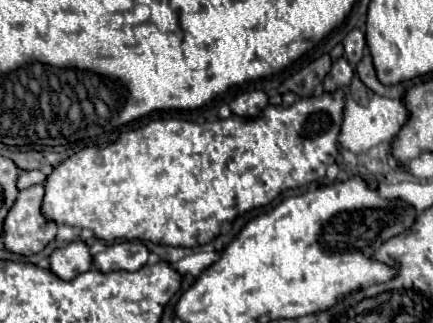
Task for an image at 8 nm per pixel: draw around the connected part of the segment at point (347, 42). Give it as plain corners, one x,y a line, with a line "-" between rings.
353,29
349,35
343,39
343,47
345,47
345,57
351,63
351,67
355,67
361,57
363,57
363,49
365,49
365,35
359,29

